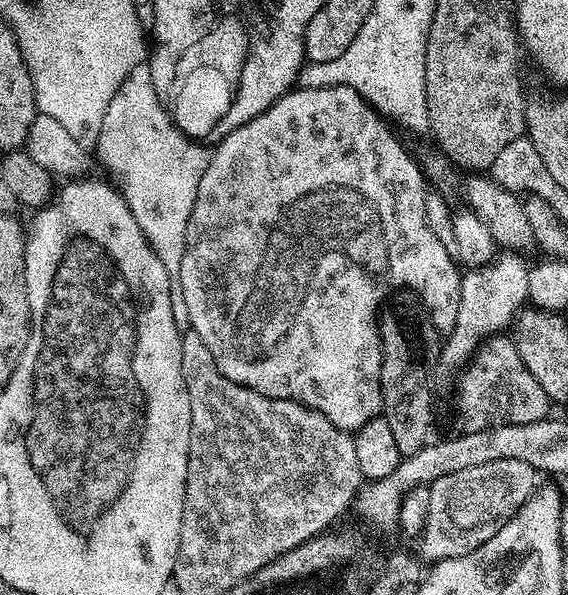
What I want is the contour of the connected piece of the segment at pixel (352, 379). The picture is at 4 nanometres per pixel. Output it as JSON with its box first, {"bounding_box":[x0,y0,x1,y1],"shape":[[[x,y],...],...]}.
{"bounding_box":[180,86,463,434],"shape":[[[332,86],[331,88],[298,88],[297,90],[285,92],[276,103],[268,106],[268,110],[264,110],[256,118],[244,122],[239,128],[232,130],[232,134],[223,136],[221,140],[213,145],[210,161],[208,162],[208,170],[204,170],[204,178],[200,178],[200,186],[196,190],[196,202],[192,206],[192,218],[188,218],[188,230],[186,231],[186,241],[184,242],[184,258],[180,261],[180,286],[184,290],[184,303],[188,306],[190,328],[196,334],[200,334],[200,338],[204,338],[204,346],[208,346],[208,350],[212,353],[212,358],[216,358],[216,366],[224,374],[224,378],[228,378],[245,388],[256,390],[268,398],[284,398],[285,400],[300,402],[304,406],[324,414],[324,418],[328,418],[328,422],[332,422],[337,428],[343,428],[344,431],[351,434],[362,428],[364,422],[379,416],[382,410],[382,339],[378,333],[376,313],[383,303],[384,295],[382,296],[382,292],[378,288],[390,288],[389,290],[406,289],[413,292],[414,295],[422,299],[422,305],[429,312],[431,322],[443,334],[448,334],[456,326],[456,316],[460,306],[460,286],[462,285],[463,273],[460,271],[451,249],[432,231],[428,224],[428,218],[426,217],[427,179],[423,176],[423,172],[412,155],[411,149],[406,149],[394,137],[393,131],[395,132],[395,129],[370,107],[368,101],[355,88]]]}

